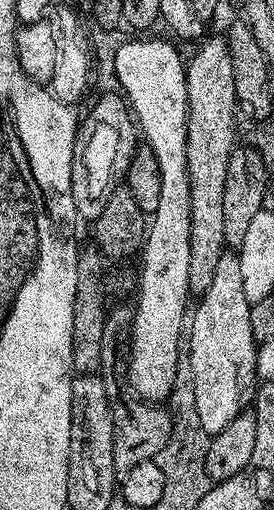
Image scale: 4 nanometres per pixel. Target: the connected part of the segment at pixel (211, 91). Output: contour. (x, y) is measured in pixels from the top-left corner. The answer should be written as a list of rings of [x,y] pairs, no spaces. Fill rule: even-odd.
[[[223,34],[212,35],[199,40],[196,52],[192,60],[187,60],[184,72],[186,73],[186,101],[188,102],[188,124],[186,125],[186,169],[190,177],[190,292],[193,296],[202,297],[206,289],[210,289],[210,281],[214,281],[214,273],[218,267],[218,257],[226,250],[224,242],[224,230],[222,229],[222,192],[226,190],[226,168],[230,165],[230,153],[238,145],[236,139],[236,119],[238,120],[238,108],[236,106],[236,94],[234,93],[234,65],[230,57],[228,40]]]

